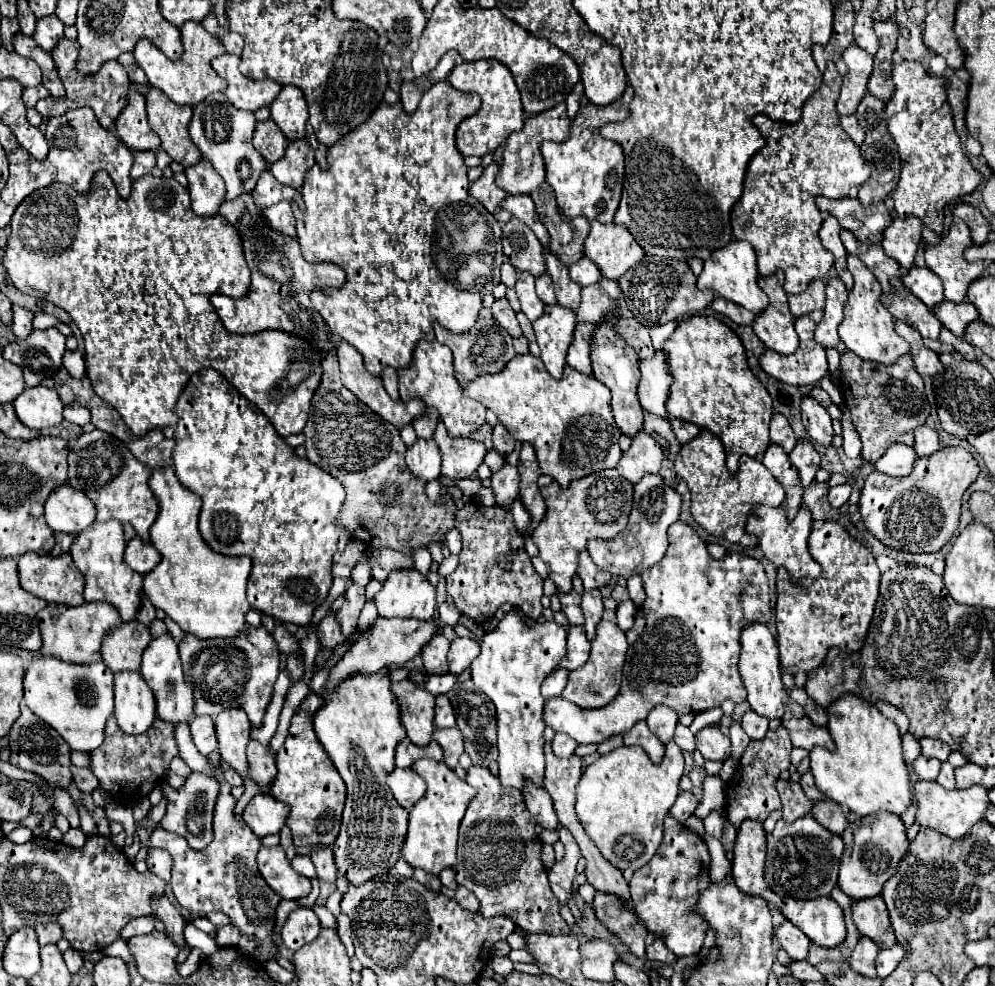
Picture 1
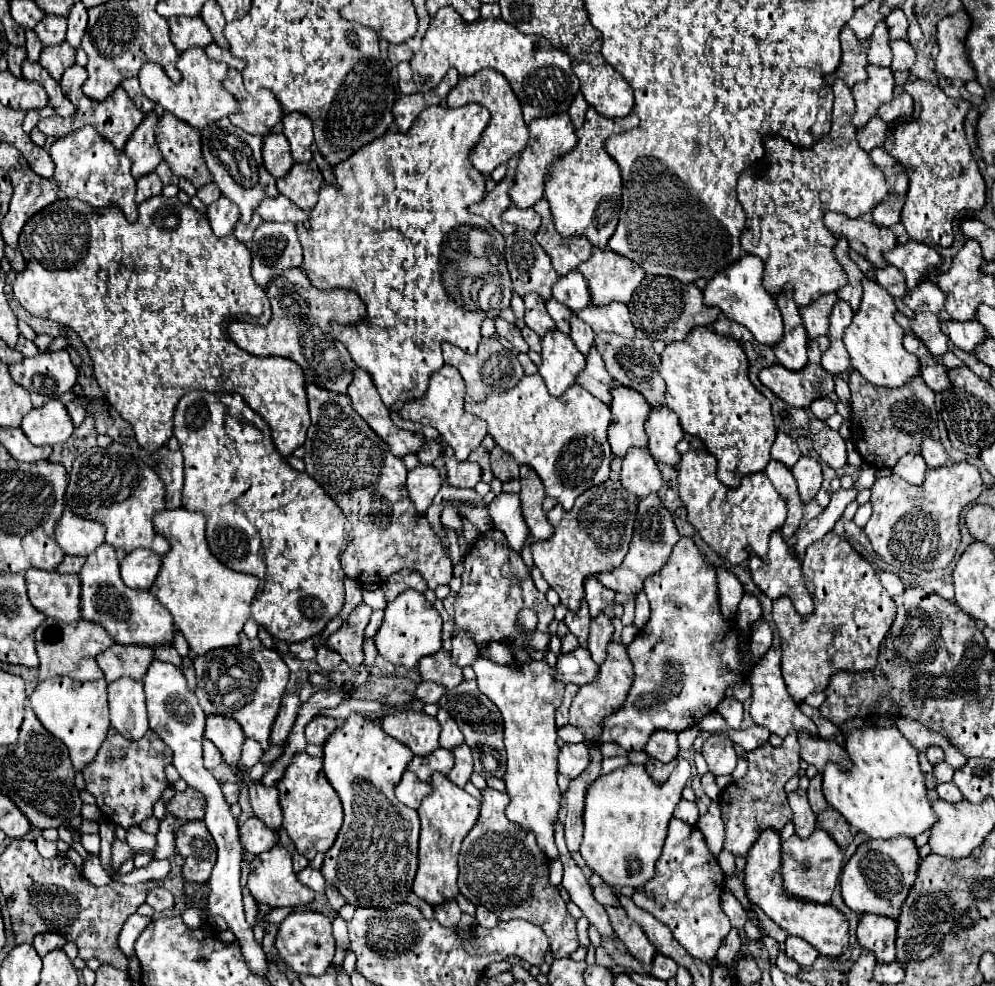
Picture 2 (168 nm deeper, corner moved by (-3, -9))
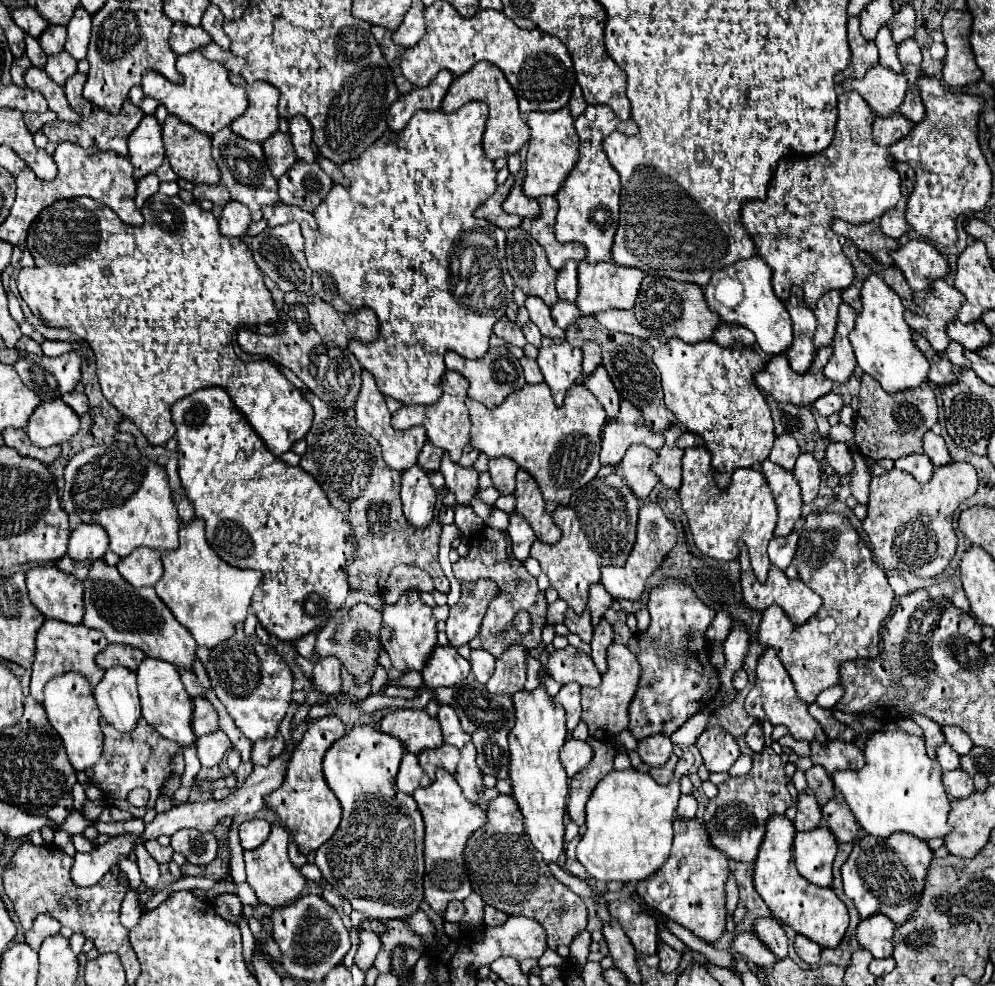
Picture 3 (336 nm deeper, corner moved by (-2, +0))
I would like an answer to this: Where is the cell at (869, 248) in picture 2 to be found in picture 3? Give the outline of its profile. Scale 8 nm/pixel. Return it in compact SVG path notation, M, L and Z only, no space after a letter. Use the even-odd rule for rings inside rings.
M836 218L832 222L832 230L844 238L850 238L858 250L864 250L868 254L872 254L878 262L892 266L892 258L890 258L890 250L898 248L898 240L884 236L880 226L876 226L874 222L868 224L848 224L840 218Z

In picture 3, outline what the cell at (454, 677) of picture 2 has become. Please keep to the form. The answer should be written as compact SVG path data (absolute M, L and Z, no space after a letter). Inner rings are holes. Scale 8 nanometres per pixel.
M436 646L430 660L422 668L422 678L428 688L454 686L470 674L470 664L464 660L454 646Z

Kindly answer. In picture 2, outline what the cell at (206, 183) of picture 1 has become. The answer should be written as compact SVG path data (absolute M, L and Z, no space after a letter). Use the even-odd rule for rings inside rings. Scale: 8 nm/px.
M221 197L217 203L207 207L207 217L213 233L217 237L225 237L233 233L235 223L239 221L239 207L231 203L227 197Z

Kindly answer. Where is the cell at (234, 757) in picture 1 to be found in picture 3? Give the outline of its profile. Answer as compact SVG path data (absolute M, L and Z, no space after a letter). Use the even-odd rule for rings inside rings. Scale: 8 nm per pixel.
M194 698L194 734L204 736L210 732L218 732L220 716L214 706L204 698Z

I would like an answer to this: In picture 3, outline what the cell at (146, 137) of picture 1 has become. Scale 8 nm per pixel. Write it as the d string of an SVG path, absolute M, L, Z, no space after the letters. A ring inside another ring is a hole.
M144 116L138 128L128 138L130 160L134 164L134 178L154 172L164 160L162 130L156 116Z

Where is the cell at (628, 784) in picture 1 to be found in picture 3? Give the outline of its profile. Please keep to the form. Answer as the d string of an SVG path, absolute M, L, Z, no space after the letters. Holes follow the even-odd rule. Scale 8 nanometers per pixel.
M684 752L682 758L676 764L674 776L670 784L662 786L658 784L650 774L626 768L626 770L612 770L606 774L598 786L594 788L592 796L586 802L586 832L578 842L578 860L584 864L586 872L600 882L630 882L636 884L642 878L648 878L658 868L664 866L670 848L672 848L672 822L676 820L676 806L680 798L680 778L688 774L688 768L692 766L694 756L690 752Z

